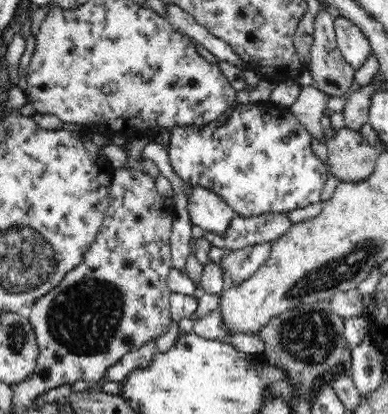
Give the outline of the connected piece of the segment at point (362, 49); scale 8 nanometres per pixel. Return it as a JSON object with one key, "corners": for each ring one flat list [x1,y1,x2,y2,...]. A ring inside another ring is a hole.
{"corners":[[337,17,334,22,335,38,343,59,356,71,369,59,370,42,361,29,348,18]]}

